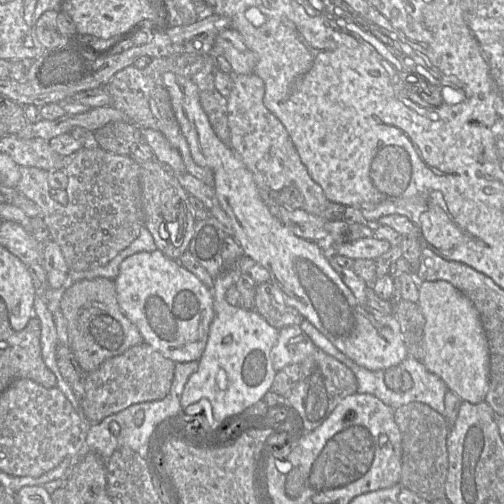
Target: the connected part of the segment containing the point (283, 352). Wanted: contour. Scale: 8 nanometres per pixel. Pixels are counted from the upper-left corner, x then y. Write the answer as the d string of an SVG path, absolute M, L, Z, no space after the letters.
M299 326L283 327L270 352L272 366L278 371L292 363L301 364L315 349L310 337Z

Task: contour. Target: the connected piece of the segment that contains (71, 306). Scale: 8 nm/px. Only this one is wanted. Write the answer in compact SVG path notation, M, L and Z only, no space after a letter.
M98 277L77 281L63 294L60 309L67 320L69 347L85 372L144 342L138 328L119 307L114 280Z

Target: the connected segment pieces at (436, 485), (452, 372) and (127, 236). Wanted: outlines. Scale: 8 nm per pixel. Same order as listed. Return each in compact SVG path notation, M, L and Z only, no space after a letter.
M412 402L396 409L394 418L402 440L400 485L428 502L446 498L447 438L450 427L445 417L424 403Z
M444 280L419 282L417 302L425 318L422 363L440 377L463 402L485 402L489 391L490 353L488 340L473 302Z
M87 143L67 160L67 205L51 197L49 172L36 167L20 166L18 191L42 210L51 239L63 253L71 271L87 271L107 265L128 248L144 226L140 167L130 155L117 155Z

